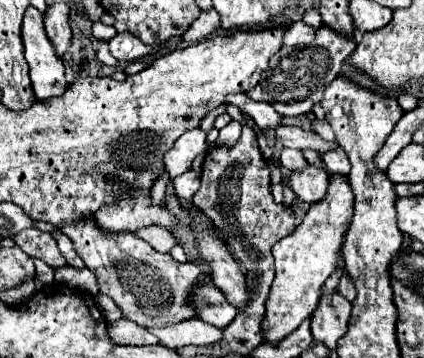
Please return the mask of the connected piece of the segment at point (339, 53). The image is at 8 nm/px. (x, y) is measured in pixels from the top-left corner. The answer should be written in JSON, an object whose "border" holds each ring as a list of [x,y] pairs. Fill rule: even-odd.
{"border":[[[320,26],[316,40],[306,46],[300,48],[298,52],[288,52],[286,62],[282,62],[282,48],[270,58],[270,66],[262,72],[262,78],[258,82],[258,86],[250,92],[246,92],[248,98],[256,100],[256,102],[268,102],[274,106],[276,112],[284,114],[284,116],[300,116],[312,110],[314,104],[318,104],[322,100],[322,92],[328,86],[330,80],[334,80],[340,74],[342,64],[346,62],[346,58],[354,52],[356,42],[352,38],[346,38],[326,26]],[[294,64],[298,68],[304,68],[308,72],[292,72]]]}

